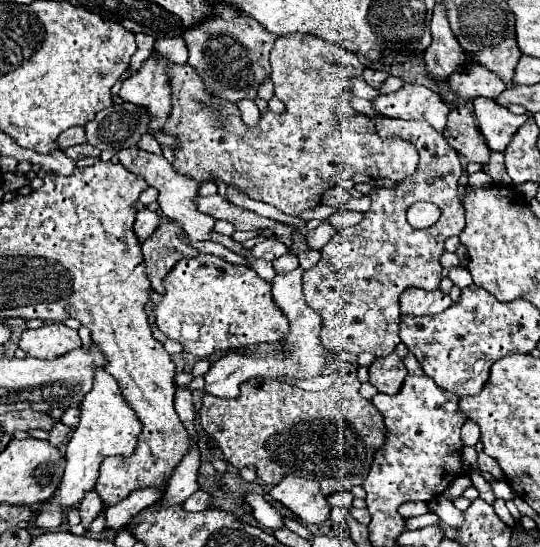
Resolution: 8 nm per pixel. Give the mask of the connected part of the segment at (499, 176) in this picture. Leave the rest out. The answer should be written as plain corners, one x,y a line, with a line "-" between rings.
492,150
488,164
484,164
482,168
484,168
484,172
486,172
488,176
494,178
494,182
496,182
498,186
512,186
510,176
506,174
506,168
504,168
504,164
502,164
502,152
494,152
494,150

